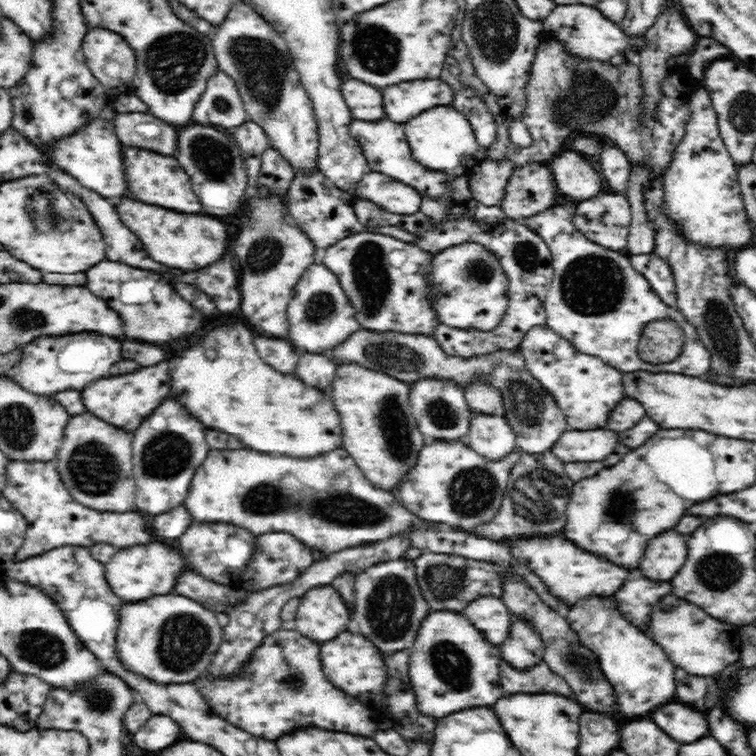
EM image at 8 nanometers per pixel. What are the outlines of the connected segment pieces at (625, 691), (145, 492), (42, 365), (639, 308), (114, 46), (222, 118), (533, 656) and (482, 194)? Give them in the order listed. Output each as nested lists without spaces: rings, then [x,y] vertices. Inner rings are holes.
[[[608,597],[581,598],[571,608],[570,626],[576,632],[583,648],[591,650],[600,663],[604,678],[614,688],[613,697],[620,712],[626,716],[642,716],[654,712],[662,704],[672,702],[674,690],[674,664],[664,650],[646,638],[618,612],[616,604]]]
[[[168,396],[133,433],[132,462],[136,476],[136,508],[140,512],[156,516],[172,510],[174,506],[180,506],[188,494],[194,470],[204,462],[210,450],[206,442],[206,426],[200,424],[192,414],[188,414],[188,410],[176,397]]]
[[[94,332],[84,334],[40,335],[22,346],[20,362],[6,375],[24,389],[39,395],[53,396],[58,391],[81,391],[88,382],[104,378],[112,365],[120,361],[122,342]]]
[[[567,198],[564,204],[553,205],[551,208],[541,211],[539,214],[536,214],[531,218],[518,220],[520,223],[528,224],[528,226],[534,229],[536,233],[538,233],[539,236],[548,244],[548,247],[551,250],[553,278],[550,286],[548,287],[548,292],[545,298],[547,325],[554,332],[556,332],[556,334],[559,334],[566,340],[569,340],[580,352],[602,359],[605,363],[608,363],[610,366],[618,369],[621,373],[630,373],[642,370],[650,373],[674,373],[701,377],[706,372],[710,371],[711,354],[710,351],[706,349],[706,345],[704,345],[702,339],[700,339],[699,331],[696,330],[696,326],[692,325],[692,323],[689,322],[689,320],[685,318],[679,310],[677,310],[676,306],[671,307],[662,301],[658,294],[656,294],[656,291],[652,290],[648,279],[632,267],[630,256],[627,253],[620,251],[616,252],[609,250],[608,248],[603,248],[602,246],[596,244],[596,242],[591,242],[591,240],[582,234],[580,230],[576,230],[576,226],[572,224],[572,216],[574,216],[574,210],[577,210],[577,206],[577,202],[571,201],[570,198]]]
[[[90,28],[85,32],[81,46],[92,74],[104,87],[108,86],[108,92],[124,94],[128,88],[133,89],[131,80],[136,72],[136,60],[134,60],[134,50],[124,37],[118,33],[110,32],[108,29]]]
[[[223,70],[207,78],[206,90],[196,102],[193,120],[207,126],[234,128],[244,124],[249,114],[244,109],[236,81]]]
[[[513,617],[508,638],[498,649],[502,660],[507,660],[513,668],[528,670],[544,660],[546,647],[543,638],[527,618]]]
[[[510,159],[478,161],[467,175],[472,198],[485,206],[500,207],[515,168]]]

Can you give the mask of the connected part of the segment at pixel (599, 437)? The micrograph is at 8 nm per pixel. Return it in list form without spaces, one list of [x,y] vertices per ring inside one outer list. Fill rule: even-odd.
[[[570,430],[552,452],[562,462],[598,462],[610,456],[618,442],[619,433],[613,430]]]

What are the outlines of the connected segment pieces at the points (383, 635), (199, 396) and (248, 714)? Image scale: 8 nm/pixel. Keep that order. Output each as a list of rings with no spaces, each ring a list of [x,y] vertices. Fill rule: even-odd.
[[[396,559],[373,564],[355,576],[353,594],[354,618],[360,634],[371,639],[384,654],[410,649],[421,622],[430,612],[427,600],[421,594],[412,560]]]
[[[240,324],[218,326],[216,330],[204,330],[195,342],[172,356],[176,362],[176,378],[172,378],[172,390],[192,406],[192,414],[200,418],[208,428],[216,428],[240,438],[242,444],[258,452],[276,452],[292,458],[315,458],[343,446],[340,415],[330,395],[324,395],[319,387],[308,386],[296,374],[284,374],[268,365],[257,353],[252,338],[256,332]]]
[[[278,630],[272,636],[264,638],[262,644],[254,650],[251,662],[247,664],[242,675],[233,678],[210,678],[208,674],[204,674],[193,683],[202,697],[212,702],[214,710],[218,710],[214,713],[228,718],[233,726],[266,740],[278,740],[288,732],[312,726],[346,734],[368,734],[368,738],[372,738],[376,732],[376,724],[368,716],[368,702],[360,704],[357,697],[348,696],[346,692],[334,688],[328,680],[320,660],[320,643],[302,636],[296,630]]]

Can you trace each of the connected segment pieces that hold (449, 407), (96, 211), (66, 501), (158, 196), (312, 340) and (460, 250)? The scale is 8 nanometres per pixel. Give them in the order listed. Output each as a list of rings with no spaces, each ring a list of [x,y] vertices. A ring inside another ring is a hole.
[[[424,377],[408,383],[409,401],[418,430],[429,441],[452,438],[465,440],[473,415],[465,397],[465,388],[452,378]]]
[[[57,166],[56,170],[52,170],[52,174],[48,174],[48,176],[56,182],[59,188],[66,188],[66,190],[74,192],[78,198],[84,200],[84,204],[88,206],[90,214],[94,216],[98,228],[102,230],[104,240],[108,240],[108,242],[106,242],[106,256],[108,256],[108,260],[112,260],[112,262],[124,262],[124,264],[128,264],[128,266],[144,268],[144,270],[154,270],[154,272],[164,272],[164,270],[166,270],[166,266],[156,266],[156,262],[152,262],[152,258],[150,258],[148,252],[144,250],[142,242],[136,238],[136,234],[132,234],[132,232],[122,224],[118,212],[114,210],[114,206],[112,206],[106,198],[100,197],[100,194],[92,190],[84,190],[85,187],[81,186],[80,182],[76,182],[76,178],[73,178],[70,174],[66,174],[66,172],[62,172],[62,169],[59,169]]]
[[[10,460],[5,466],[8,476],[4,486],[6,499],[24,515],[26,536],[18,557],[22,559],[42,554],[56,546],[94,546],[98,543],[112,544],[118,548],[138,546],[140,542],[152,542],[152,532],[144,516],[136,512],[110,514],[86,508],[73,498],[60,478],[56,460],[48,462]]]
[[[128,150],[128,162],[132,162],[132,196],[134,200],[142,200],[146,204],[170,208],[176,212],[184,214],[200,214],[202,204],[199,197],[192,190],[188,174],[184,174],[184,169],[172,158],[172,156],[160,156],[148,150]]]
[[[312,264],[304,271],[294,287],[287,314],[290,326],[286,338],[301,353],[325,354],[360,329],[355,308],[344,293],[338,275],[324,264]]]
[[[466,242],[438,251],[431,258],[427,277],[428,301],[436,311],[437,320],[446,326],[462,330],[492,330],[504,317],[508,306],[508,277],[500,259],[486,247],[476,242]]]

